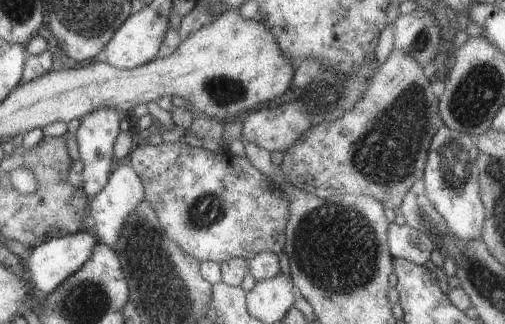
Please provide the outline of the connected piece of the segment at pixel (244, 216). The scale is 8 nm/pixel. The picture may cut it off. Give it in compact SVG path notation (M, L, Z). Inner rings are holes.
M182 138L179 141L173 143L163 143L160 145L150 145L146 142L141 142L134 152L130 154L130 166L134 168L136 174L140 177L142 184L144 185L145 198L148 200L148 204L152 206L156 216L160 222L160 226L163 228L165 235L170 240L173 240L190 256L194 256L200 263L204 260L212 260L218 263L231 258L246 258L249 261L254 258L256 254L260 252L274 252L278 258L282 252L284 252L284 245L286 244L286 225L288 222L288 216L290 216L290 200L286 196L286 190L279 186L278 179L272 178L268 180L270 176L266 176L264 172L260 172L250 160L248 156L235 156L232 154L231 158L228 156L228 149L224 152L213 152L209 149L203 148L196 142L187 138Z

